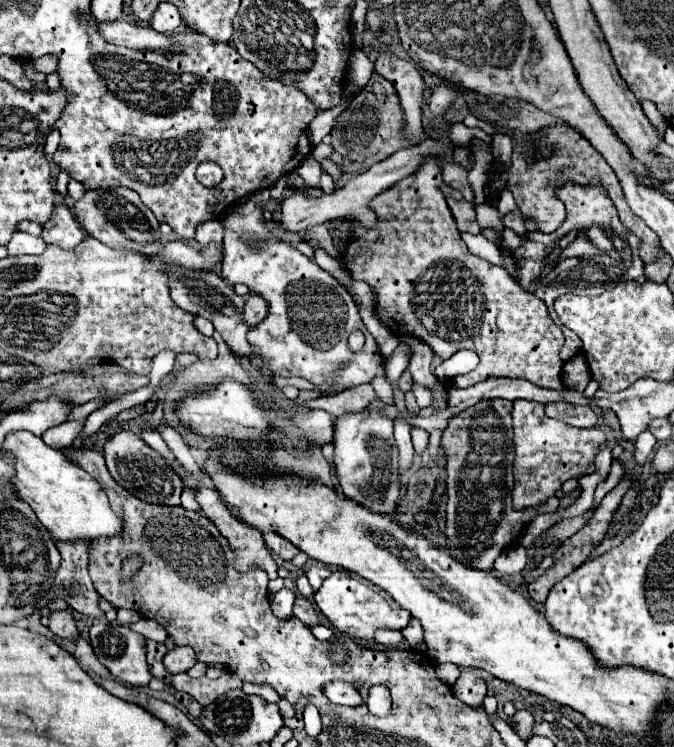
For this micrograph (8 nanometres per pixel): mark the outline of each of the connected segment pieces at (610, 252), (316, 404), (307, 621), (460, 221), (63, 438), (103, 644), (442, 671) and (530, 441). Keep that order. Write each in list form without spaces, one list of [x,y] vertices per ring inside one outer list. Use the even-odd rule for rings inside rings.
[[[593,179],[589,187],[567,183],[557,191],[557,197],[561,197],[561,201],[565,203],[567,219],[557,231],[549,235],[525,231],[521,217],[513,213],[505,215],[503,223],[521,237],[522,244],[514,252],[520,255],[517,255],[517,261],[521,267],[521,275],[517,281],[525,291],[531,291],[535,297],[545,302],[551,319],[561,328],[565,343],[560,357],[566,362],[579,354],[582,342],[577,334],[560,322],[553,306],[555,297],[563,293],[601,295],[603,291],[613,289],[623,281],[647,281],[647,277],[643,275],[643,259],[639,257],[639,237],[635,237],[621,225],[615,205],[605,195],[597,179]]]
[[[359,385],[359,387],[351,387],[345,389],[337,395],[327,395],[327,397],[319,397],[315,401],[309,403],[299,403],[305,405],[309,409],[325,409],[329,413],[333,413],[335,417],[341,417],[343,413],[349,411],[361,411],[365,409],[365,405],[375,397],[373,387],[371,385]]]
[[[297,595],[295,599],[295,605],[293,605],[293,615],[307,627],[315,627],[319,625],[319,619],[317,619],[317,611],[311,603],[311,599],[305,599],[303,595]]]
[[[445,183],[441,185],[441,191],[457,221],[459,231],[469,231],[469,233],[477,235],[481,231],[481,227],[477,225],[477,219],[475,219],[475,205],[465,201],[465,197],[461,193],[457,193],[457,189],[449,189],[449,185],[445,185]]]
[[[81,419],[81,421],[65,421],[65,423],[57,425],[57,427],[47,429],[47,431],[43,433],[43,441],[45,441],[45,445],[65,451],[67,447],[73,445],[75,437],[81,433],[83,423],[85,423],[83,419]]]
[[[95,623],[89,631],[91,635],[91,647],[95,651],[95,655],[99,657],[99,661],[109,669],[109,673],[123,681],[123,683],[129,683],[133,687],[147,687],[149,681],[151,681],[151,673],[149,673],[149,667],[147,667],[147,661],[145,661],[145,637],[139,635],[139,633],[133,633],[125,627],[119,627],[119,625],[113,625],[113,623]]]
[[[437,665],[437,677],[441,677],[441,681],[445,681],[451,687],[453,681],[457,681],[459,677],[459,667],[457,665]]]
[[[515,401],[513,403],[513,429],[515,429],[515,489],[513,489],[513,505],[517,509],[529,505],[541,505],[547,497],[555,495],[555,491],[567,479],[579,479],[581,475],[595,471],[595,455],[605,443],[605,433],[597,427],[577,429],[565,425],[559,419],[551,419],[545,415],[545,405],[537,401]]]

